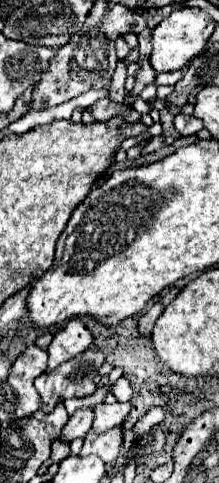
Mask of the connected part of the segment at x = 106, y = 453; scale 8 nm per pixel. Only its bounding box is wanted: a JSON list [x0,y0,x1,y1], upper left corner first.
[80,427,122,465]

